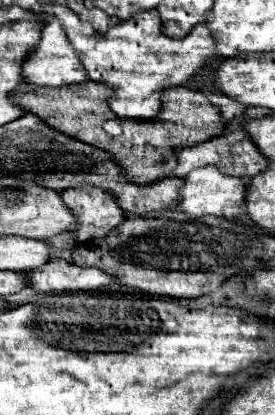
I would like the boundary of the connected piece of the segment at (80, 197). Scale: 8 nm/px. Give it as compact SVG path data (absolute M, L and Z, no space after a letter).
M70 187L62 191L62 199L78 217L78 229L72 233L78 243L100 239L126 219L116 199L98 187Z

